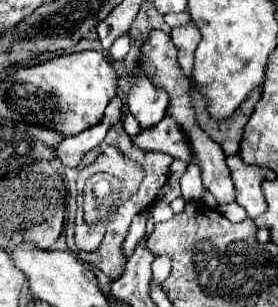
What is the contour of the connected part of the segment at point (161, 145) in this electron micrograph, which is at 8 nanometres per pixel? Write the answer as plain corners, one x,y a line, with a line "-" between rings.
164,117
158,125
154,125
154,129
144,129
138,135
132,135
130,139
132,145
142,151
160,151
186,163
192,161
192,153
186,145
184,133
170,117

